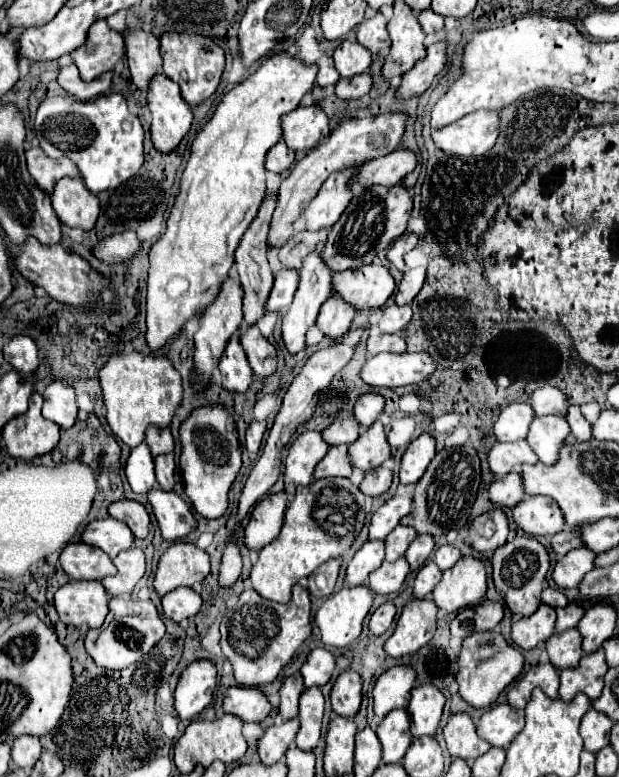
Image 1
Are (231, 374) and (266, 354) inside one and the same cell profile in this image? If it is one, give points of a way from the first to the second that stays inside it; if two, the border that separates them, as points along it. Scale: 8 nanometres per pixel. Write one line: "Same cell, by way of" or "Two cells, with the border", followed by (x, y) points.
Two cells, with the border (239, 332), (239, 340), (242, 344), (242, 347), (244, 348), (244, 351), (246, 352), (246, 357), (248, 358), (250, 367), (253, 369), (253, 375)

